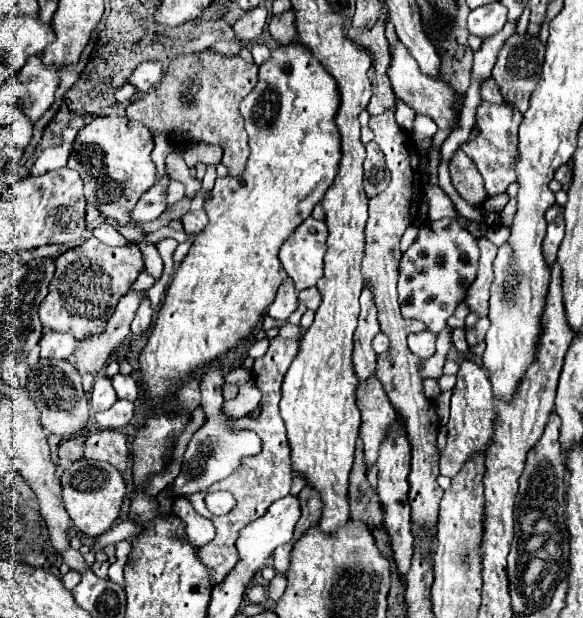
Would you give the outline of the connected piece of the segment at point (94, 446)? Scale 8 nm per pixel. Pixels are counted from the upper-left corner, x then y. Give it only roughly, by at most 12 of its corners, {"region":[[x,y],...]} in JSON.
{"region":[[118,430],[86,434],[84,458],[106,460],[123,472],[127,436]]}

